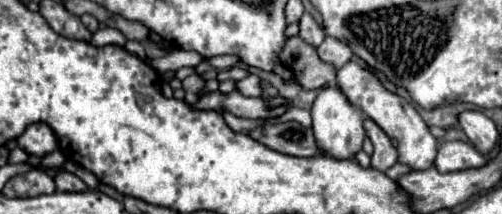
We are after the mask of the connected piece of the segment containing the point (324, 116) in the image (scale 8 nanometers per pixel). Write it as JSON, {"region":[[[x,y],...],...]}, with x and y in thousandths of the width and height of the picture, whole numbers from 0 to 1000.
{"region":[[[651,407],[631,435],[631,463],[620,500],[620,547],[624,547],[627,659],[631,678],[639,678],[639,696],[647,696],[647,724],[663,743],[707,743],[727,650],[723,519],[699,491],[675,407]]]}

